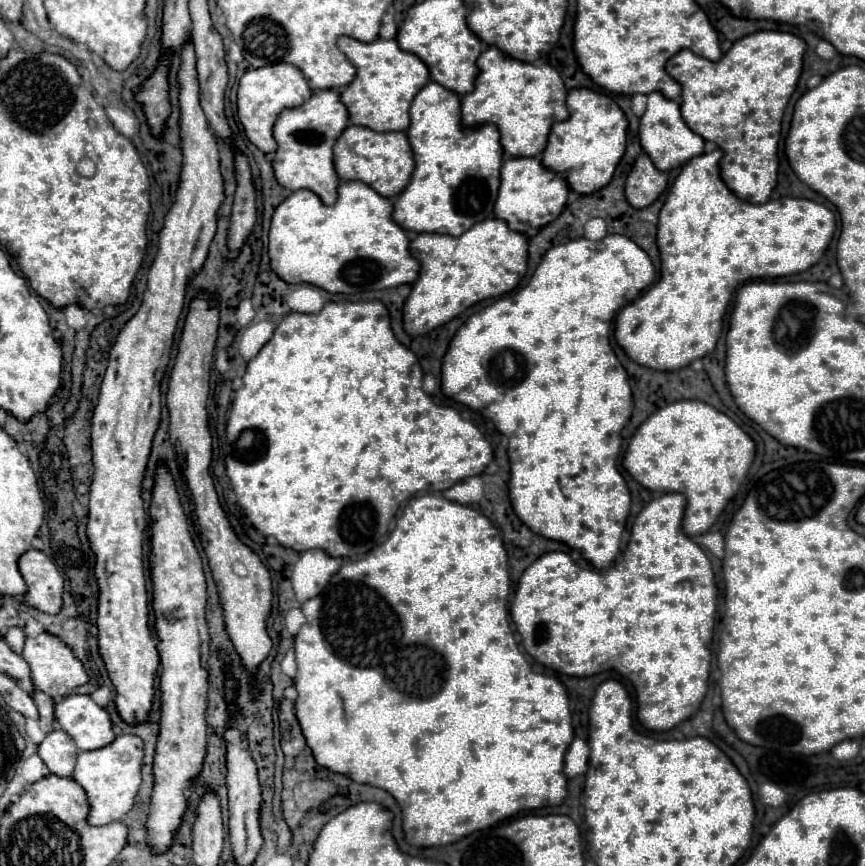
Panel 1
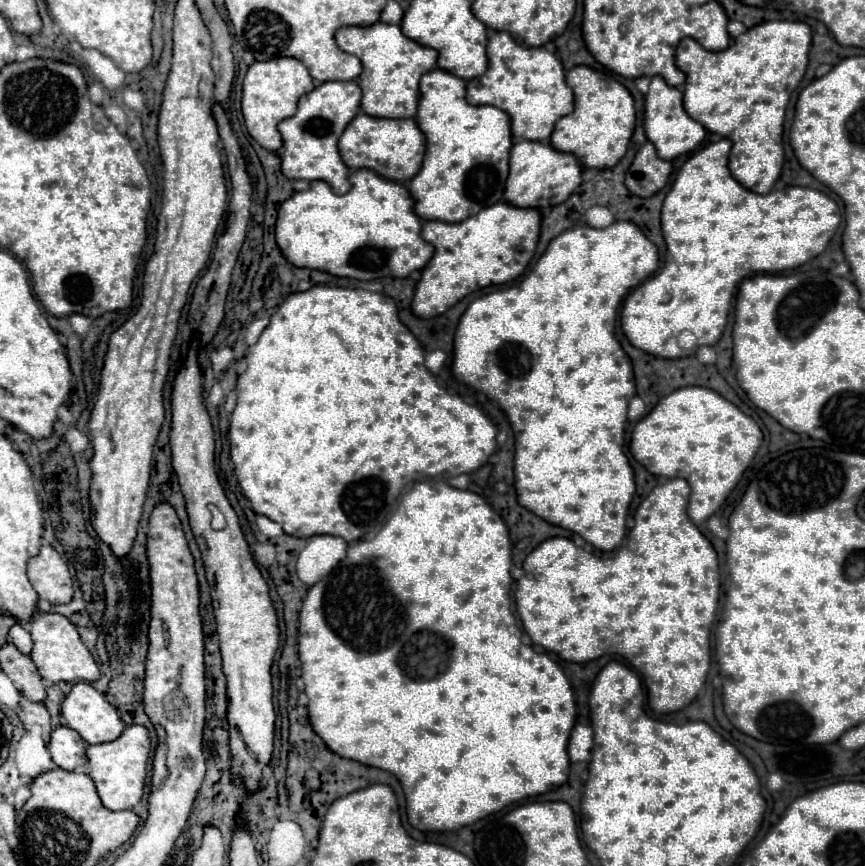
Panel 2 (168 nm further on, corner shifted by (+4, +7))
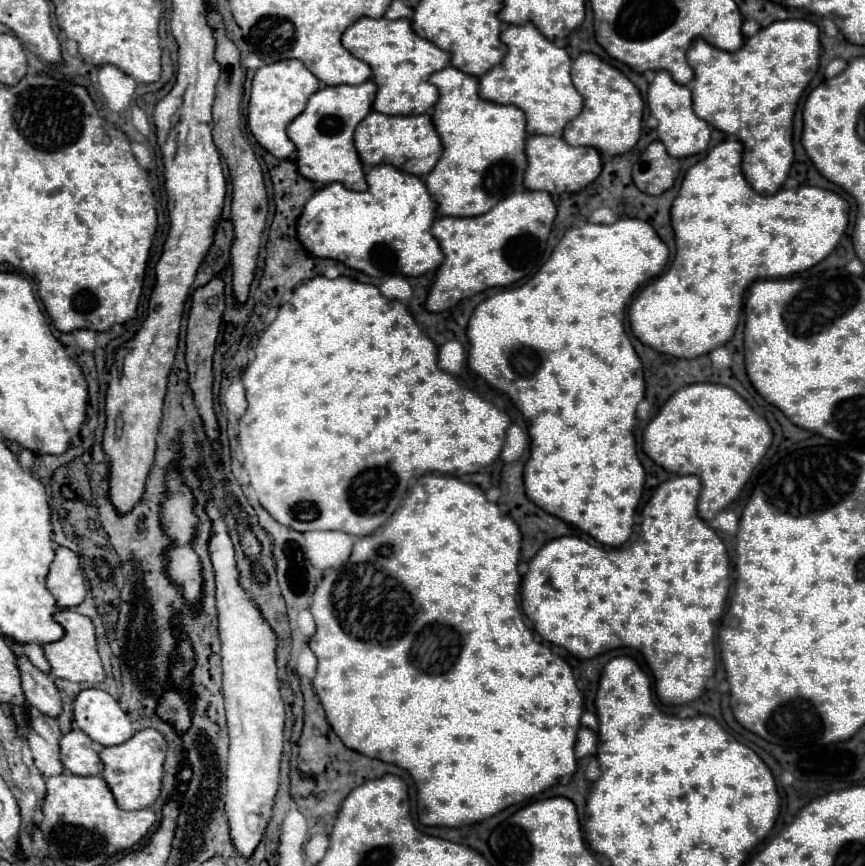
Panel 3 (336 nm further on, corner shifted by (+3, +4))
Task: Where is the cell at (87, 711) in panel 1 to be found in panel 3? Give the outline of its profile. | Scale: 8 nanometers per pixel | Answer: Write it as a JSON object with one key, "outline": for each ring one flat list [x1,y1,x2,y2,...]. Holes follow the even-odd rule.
{"outline":[[85,689,75,699,75,725,101,745,121,745,135,735,127,713,101,689]]}

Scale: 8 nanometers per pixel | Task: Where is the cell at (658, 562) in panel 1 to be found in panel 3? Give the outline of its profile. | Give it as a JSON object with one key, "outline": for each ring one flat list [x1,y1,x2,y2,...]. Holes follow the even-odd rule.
{"outline":[[681,475,681,477,673,477,665,483,661,483,653,497,649,499,649,503,643,507,643,523,641,523,641,535,637,539,637,543,631,543,629,547,619,547,619,549,607,549,607,547,599,547,599,545,589,545,587,541,579,539,579,537,559,537,553,539,551,543,547,543,545,547,541,547,537,551,537,555,529,561,529,571,523,577,523,589,521,589,521,605,525,615,533,621,535,631,549,643,561,645,565,647,569,653,573,653,575,657,581,659,589,659,595,655,601,655,605,651,611,651,615,647,633,647,639,649,649,665,649,669,653,671,655,677,655,693,661,699,661,703,665,705,681,705,681,703,689,703,695,701,697,697,701,697,707,679,715,673,715,627,717,621,725,609,725,599,729,593,729,557,727,557,727,549,723,545,723,541,717,537,717,533,699,517,697,513,697,499,699,499,699,491,701,491,701,481,695,475]]}

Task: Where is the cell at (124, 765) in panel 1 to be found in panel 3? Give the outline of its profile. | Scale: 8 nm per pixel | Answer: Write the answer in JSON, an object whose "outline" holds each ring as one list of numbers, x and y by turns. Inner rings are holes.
{"outline":[[157,729,137,731,129,741,115,747,105,747,99,755,105,765,103,779,109,783,109,789,113,791,121,809,143,809,157,801,157,797,161,795,161,781,165,773,163,763,167,755,167,741]]}

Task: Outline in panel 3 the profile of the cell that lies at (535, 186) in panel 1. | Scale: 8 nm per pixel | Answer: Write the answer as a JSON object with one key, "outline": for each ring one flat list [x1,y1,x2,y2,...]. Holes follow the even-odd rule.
{"outline":[[531,135,525,147,529,155,529,171,525,171,525,187,549,191,551,195,575,193,593,183,601,169,601,153,595,147,571,147,561,135]]}

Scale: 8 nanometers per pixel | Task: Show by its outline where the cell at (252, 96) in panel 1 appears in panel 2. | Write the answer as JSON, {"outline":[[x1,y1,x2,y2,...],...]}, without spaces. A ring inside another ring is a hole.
{"outline":[[274,58,266,62,254,62,242,82,242,114,250,136,266,150,278,152,282,146,282,136,278,132,278,122,290,118,296,112,298,98,308,94,314,82,304,64,296,58]]}

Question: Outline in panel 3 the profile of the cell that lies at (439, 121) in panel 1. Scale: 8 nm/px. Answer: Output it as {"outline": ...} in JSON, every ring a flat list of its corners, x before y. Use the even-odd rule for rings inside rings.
{"outline":[[445,67,429,77,429,81,439,89,439,101,433,109,433,123,443,141,443,157,435,169,425,177,425,185,437,203,439,215,451,217,475,217,487,213,501,199,521,191,521,179,527,169,525,155,525,113,515,105,499,105,479,97,479,79,467,75,455,67]]}

